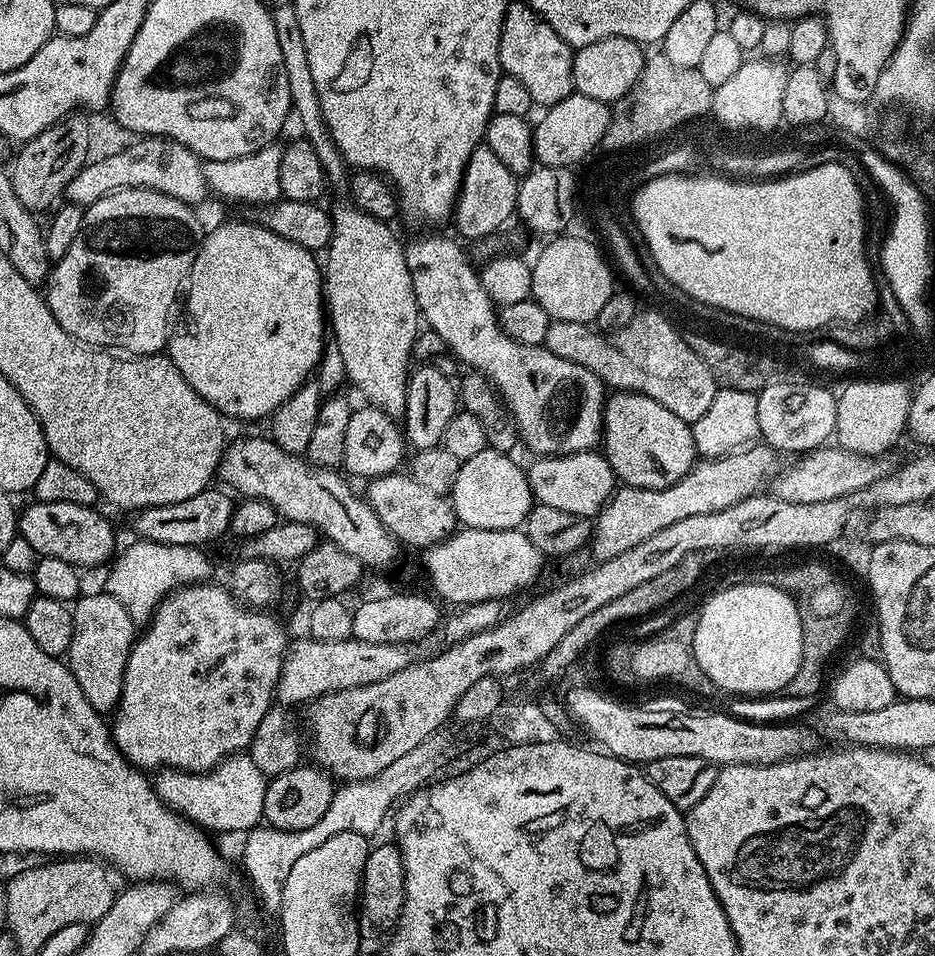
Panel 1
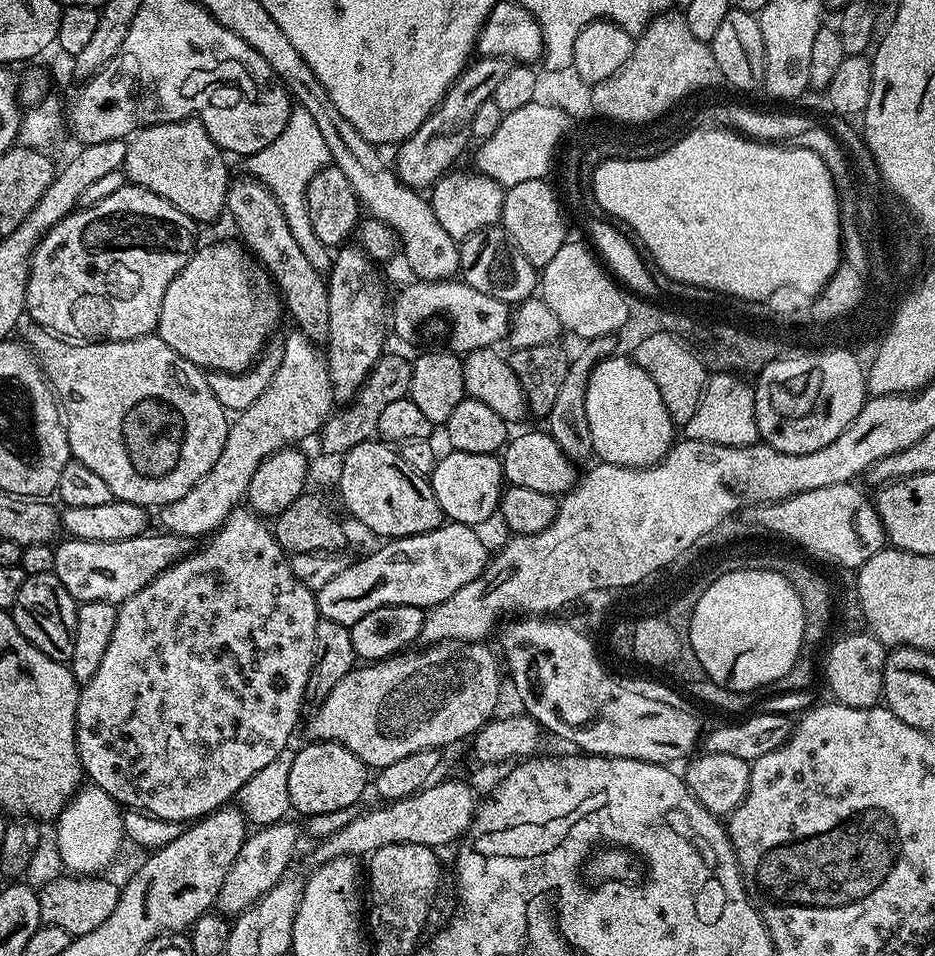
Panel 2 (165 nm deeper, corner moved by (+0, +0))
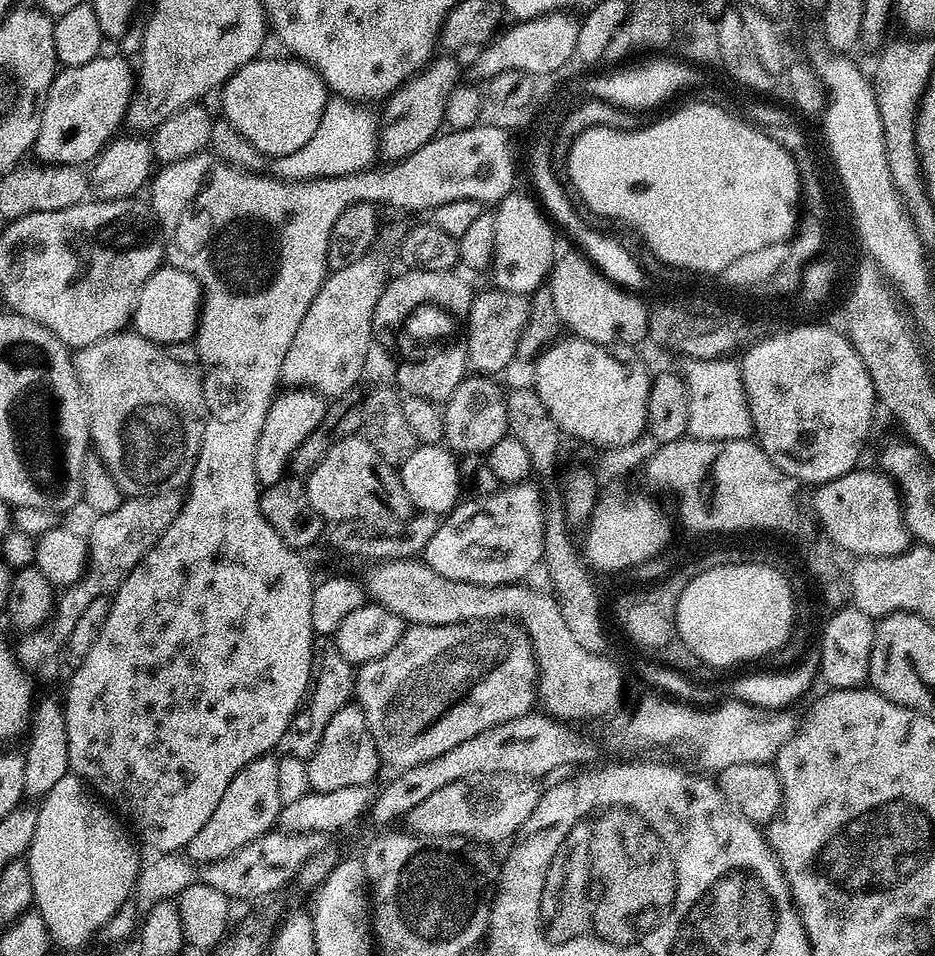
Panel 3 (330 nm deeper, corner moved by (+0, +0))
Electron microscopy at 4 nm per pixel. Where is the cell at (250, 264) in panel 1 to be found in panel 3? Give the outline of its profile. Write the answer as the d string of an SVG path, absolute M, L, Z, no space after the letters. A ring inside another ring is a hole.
M162 266L142 286L131 323L137 334L145 336L147 340L153 340L155 344L186 344L196 335L201 307L202 289L199 281L180 268Z

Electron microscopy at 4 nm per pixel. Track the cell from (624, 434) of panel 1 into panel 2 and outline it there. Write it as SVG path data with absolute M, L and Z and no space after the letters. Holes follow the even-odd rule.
M613 354L598 362L589 376L586 386L586 421L589 422L590 436L593 439L593 453L603 463L617 464L623 468L648 468L651 464L660 463L660 459L672 449L674 443L674 425L666 410L666 402L662 402L662 394L658 394L658 386L654 386L654 378L646 374L636 365L635 359L628 360L621 354Z

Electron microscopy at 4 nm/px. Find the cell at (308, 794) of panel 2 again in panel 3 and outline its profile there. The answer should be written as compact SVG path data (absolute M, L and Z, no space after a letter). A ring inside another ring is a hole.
M350 702L338 710L334 718L330 718L330 726L326 726L326 734L322 734L318 750L306 763L308 786L313 792L346 790L346 786L368 786L373 783L371 780L382 769L382 761L359 704Z

